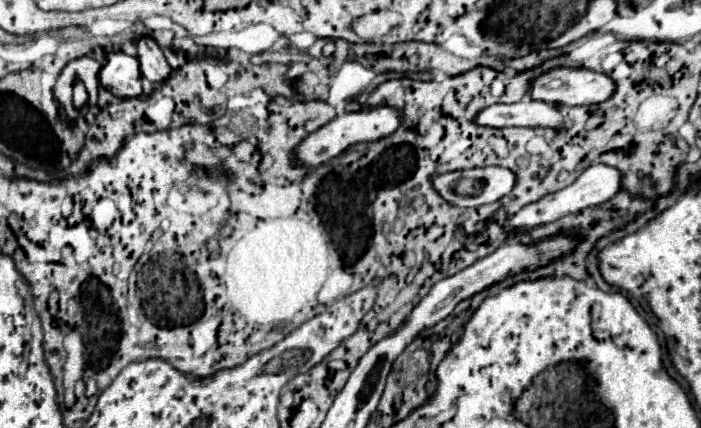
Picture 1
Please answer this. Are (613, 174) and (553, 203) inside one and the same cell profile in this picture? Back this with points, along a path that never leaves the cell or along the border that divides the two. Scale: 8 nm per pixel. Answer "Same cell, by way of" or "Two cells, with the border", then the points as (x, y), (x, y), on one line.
Same cell, by way of (582, 190)

